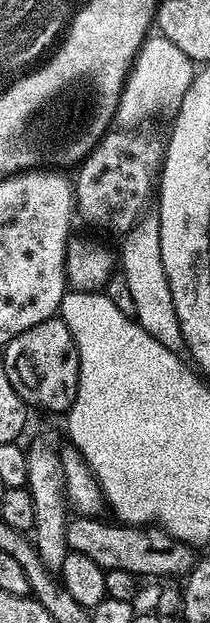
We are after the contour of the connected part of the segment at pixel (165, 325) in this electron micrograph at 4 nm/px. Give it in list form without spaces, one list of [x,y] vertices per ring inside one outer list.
[[[140,221],[132,231],[123,235],[124,251],[120,250],[118,254],[122,270],[124,266],[122,279],[135,303],[135,321],[150,336],[154,336],[158,344],[180,352],[185,349],[184,333],[178,324],[178,312],[174,312],[174,296],[170,296],[170,284],[166,280],[166,268],[162,264],[161,223],[148,221]]]

